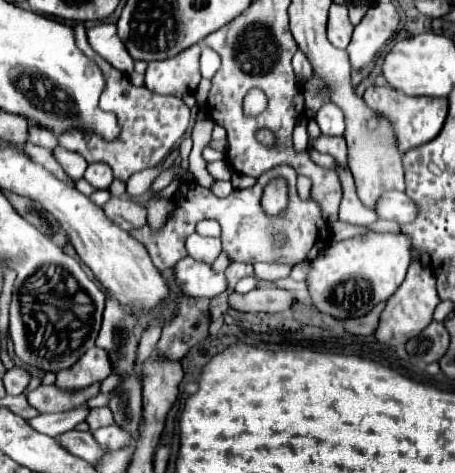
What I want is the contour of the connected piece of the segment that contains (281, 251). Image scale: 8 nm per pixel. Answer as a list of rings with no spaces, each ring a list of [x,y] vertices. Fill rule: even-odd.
[[[288,165],[274,167],[272,171],[264,173],[252,189],[242,189],[242,191],[234,189],[224,199],[216,197],[210,189],[200,187],[194,181],[180,183],[180,187],[174,193],[174,203],[176,203],[176,209],[170,211],[170,219],[166,219],[166,223],[160,229],[150,229],[148,225],[144,225],[144,227],[130,231],[130,235],[134,235],[136,241],[144,243],[144,247],[148,249],[148,253],[152,257],[152,263],[160,271],[172,269],[174,263],[178,263],[178,259],[184,259],[188,255],[186,253],[186,239],[188,239],[188,235],[194,233],[196,223],[202,219],[218,219],[220,221],[220,225],[222,225],[222,251],[234,263],[254,265],[258,261],[276,261],[276,263],[286,261],[290,265],[298,265],[304,261],[312,261],[328,241],[328,231],[326,231],[326,223],[322,221],[320,207],[314,203],[314,199],[302,201],[298,197],[296,171]],[[274,179],[286,181],[288,207],[282,215],[272,217],[272,215],[264,213],[260,199],[262,199],[264,187]]]

